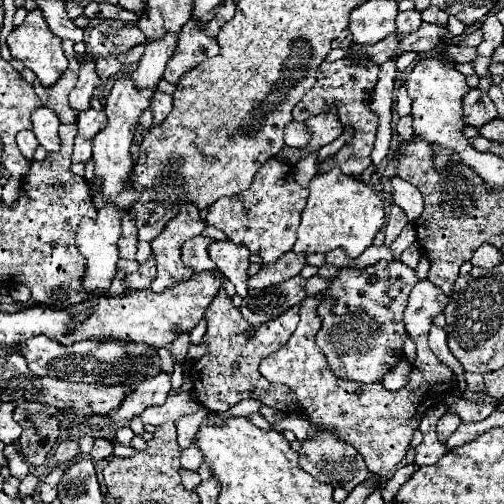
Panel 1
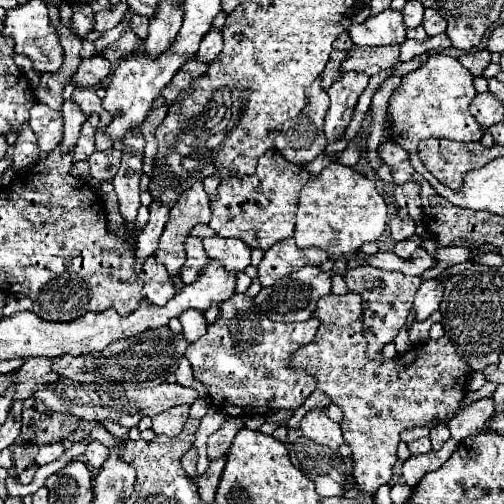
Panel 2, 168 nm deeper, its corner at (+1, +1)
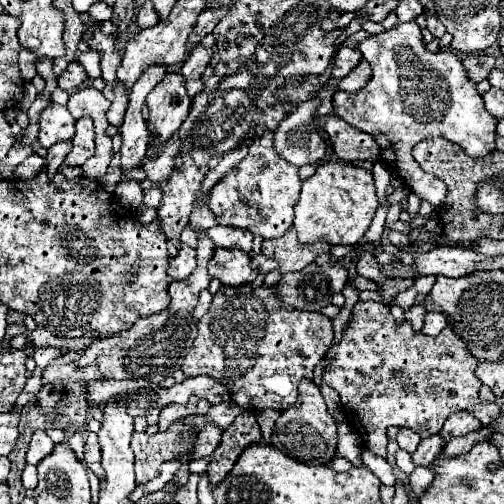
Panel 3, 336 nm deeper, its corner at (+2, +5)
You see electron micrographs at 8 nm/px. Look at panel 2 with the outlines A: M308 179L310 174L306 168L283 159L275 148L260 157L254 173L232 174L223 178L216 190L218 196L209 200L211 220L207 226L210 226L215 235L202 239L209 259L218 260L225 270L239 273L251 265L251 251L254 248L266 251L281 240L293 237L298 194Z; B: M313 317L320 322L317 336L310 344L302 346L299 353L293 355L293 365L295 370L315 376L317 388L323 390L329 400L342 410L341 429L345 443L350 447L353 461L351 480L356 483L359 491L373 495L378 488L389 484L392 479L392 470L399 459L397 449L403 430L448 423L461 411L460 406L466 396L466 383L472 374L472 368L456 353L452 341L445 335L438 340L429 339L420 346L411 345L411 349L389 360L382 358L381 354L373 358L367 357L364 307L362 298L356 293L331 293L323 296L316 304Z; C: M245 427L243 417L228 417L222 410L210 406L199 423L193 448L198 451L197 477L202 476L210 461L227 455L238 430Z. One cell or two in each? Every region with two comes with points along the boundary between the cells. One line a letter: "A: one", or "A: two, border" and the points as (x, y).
A: two, border (215, 235), (237, 237), (252, 249)
B: one
C: two, border (228, 417), (206, 440), (206, 453), (210, 460)

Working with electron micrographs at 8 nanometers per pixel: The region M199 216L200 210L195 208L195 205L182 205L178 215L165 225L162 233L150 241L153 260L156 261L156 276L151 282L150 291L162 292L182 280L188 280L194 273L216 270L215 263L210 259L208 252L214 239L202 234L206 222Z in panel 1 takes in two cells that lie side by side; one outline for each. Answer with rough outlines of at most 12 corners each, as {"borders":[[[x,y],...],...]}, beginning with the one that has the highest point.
{"borders":[[[195,205],[150,241],[156,276],[150,291],[162,292],[194,271],[181,249],[202,234],[206,222]],[[200,234],[182,245],[194,273],[216,270],[208,252],[214,239]]]}

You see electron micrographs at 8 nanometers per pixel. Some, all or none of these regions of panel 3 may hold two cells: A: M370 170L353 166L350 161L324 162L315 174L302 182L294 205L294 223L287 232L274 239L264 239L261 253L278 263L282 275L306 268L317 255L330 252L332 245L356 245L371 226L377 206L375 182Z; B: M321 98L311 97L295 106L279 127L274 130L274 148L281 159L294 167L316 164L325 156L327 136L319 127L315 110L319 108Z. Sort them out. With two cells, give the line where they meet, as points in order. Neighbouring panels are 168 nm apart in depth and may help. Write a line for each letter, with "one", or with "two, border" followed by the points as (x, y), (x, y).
A: two, border (293, 226), (297, 237), (302, 242), (323, 239), (331, 245)
B: one

